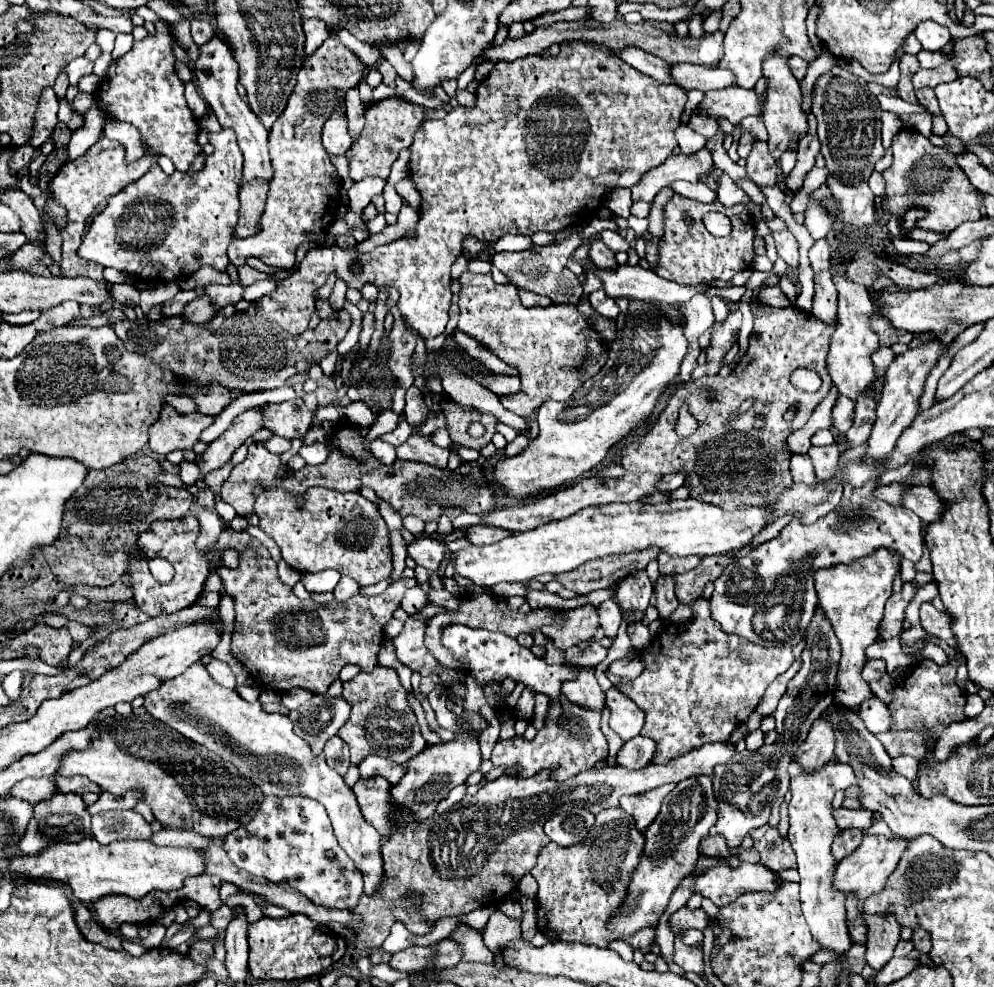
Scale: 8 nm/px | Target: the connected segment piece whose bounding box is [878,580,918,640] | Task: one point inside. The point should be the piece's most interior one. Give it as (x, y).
(891, 624)

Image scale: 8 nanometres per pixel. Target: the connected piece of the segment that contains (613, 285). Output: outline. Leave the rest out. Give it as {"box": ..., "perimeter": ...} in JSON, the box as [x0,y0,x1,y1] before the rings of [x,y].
{"box":[592,266,710,302],"perimeter":[[[618,266],[616,272],[600,272],[600,268],[592,268],[592,272],[602,280],[604,292],[610,298],[630,298],[630,300],[662,300],[662,302],[688,302],[696,294],[706,294],[710,284],[696,284],[692,288],[680,286],[674,282],[654,274],[652,270],[644,270],[640,266]]]}

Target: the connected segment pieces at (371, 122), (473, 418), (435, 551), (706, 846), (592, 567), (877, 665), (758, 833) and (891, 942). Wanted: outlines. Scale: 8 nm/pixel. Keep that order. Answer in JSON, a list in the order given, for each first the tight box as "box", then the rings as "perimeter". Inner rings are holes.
[{"box":[346,96,424,182],"perimeter":[[[392,96],[392,98],[384,98],[376,104],[370,104],[364,112],[364,118],[366,118],[366,124],[364,124],[358,140],[346,152],[348,154],[346,158],[350,162],[350,178],[354,182],[358,182],[366,176],[386,178],[390,174],[390,166],[398,158],[398,152],[412,144],[416,130],[424,122],[424,108],[410,104],[404,98]]]},{"box":[446,404,496,450],"perimeter":[[[450,404],[446,408],[446,420],[448,420],[448,432],[450,432],[450,438],[454,442],[458,442],[460,446],[466,446],[466,448],[474,448],[474,450],[480,450],[482,446],[486,446],[490,440],[492,440],[492,434],[496,432],[496,418],[490,416],[490,414],[482,414],[482,412],[476,412],[474,408],[466,408],[466,406],[460,406],[460,404]],[[470,422],[480,422],[486,432],[484,436],[480,438],[472,438],[468,434],[468,426]]]},{"box":[406,537,446,571],"perimeter":[[[418,537],[412,543],[406,544],[408,556],[410,556],[418,566],[423,566],[431,571],[437,571],[440,560],[446,552],[446,546],[438,544],[438,540],[432,538]]]},{"box":[700,836,732,856],"perimeter":[[[706,836],[700,842],[700,850],[704,856],[732,856],[732,852],[726,846],[726,840],[722,836]]]},{"box":[554,548,660,594],"perimeter":[[[644,548],[642,552],[628,552],[628,554],[616,554],[616,556],[604,556],[590,562],[584,562],[580,568],[560,574],[554,580],[558,580],[564,588],[574,590],[578,594],[588,594],[592,588],[610,588],[618,578],[622,578],[628,572],[646,568],[650,560],[658,558],[660,548]]]},{"box":[862,660,886,682],"perimeter":[[[868,660],[864,670],[862,670],[862,676],[864,680],[872,682],[872,680],[880,680],[886,672],[886,662],[884,660]]]},{"box":[750,824,796,870],"perimeter":[[[770,824],[760,826],[750,832],[754,840],[754,850],[760,854],[760,862],[768,866],[770,870],[786,870],[786,868],[796,868],[796,856],[792,852],[792,846],[784,836],[778,834],[776,828]]]},{"box":[864,916,900,970],"perimeter":[[[864,916],[868,920],[866,962],[878,970],[890,958],[900,940],[900,924],[892,916]]]}]

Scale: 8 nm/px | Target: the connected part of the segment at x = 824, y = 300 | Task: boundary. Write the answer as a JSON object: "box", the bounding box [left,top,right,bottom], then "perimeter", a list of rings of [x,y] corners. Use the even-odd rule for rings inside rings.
{"box":[812,272,838,324],"perimeter":[[[830,272],[816,274],[814,286],[816,286],[816,294],[814,294],[812,314],[816,318],[820,318],[820,322],[830,324],[836,318],[836,296],[838,296],[838,292],[832,284],[832,274]]]}

